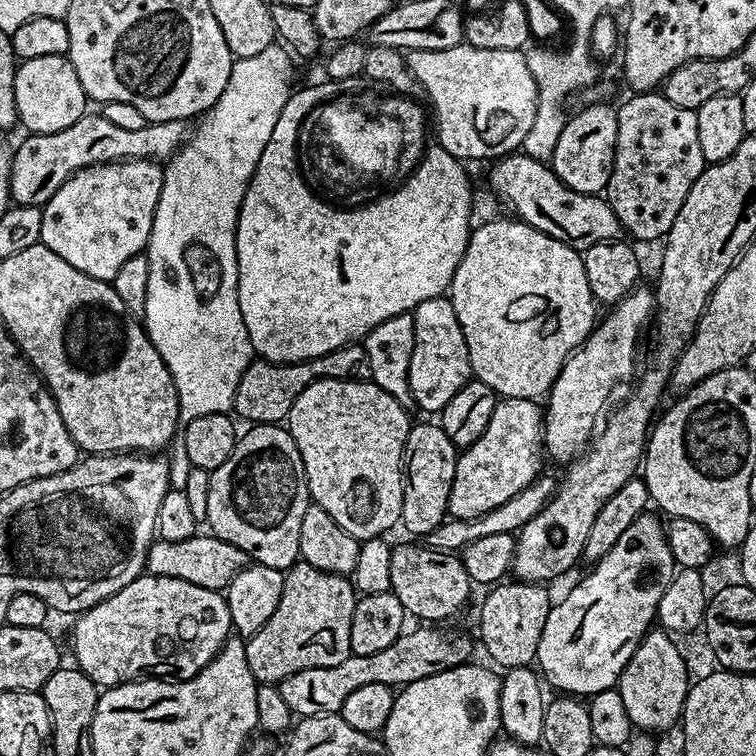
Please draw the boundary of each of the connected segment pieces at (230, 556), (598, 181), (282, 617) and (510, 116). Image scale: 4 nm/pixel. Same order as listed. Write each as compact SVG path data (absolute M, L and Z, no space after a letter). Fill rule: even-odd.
M197 534L182 542L166 542L159 538L153 540L148 548L146 572L150 576L182 578L186 582L194 582L194 586L220 592L227 589L230 581L247 568L249 563L249 556L238 550L238 546L211 534Z
M608 102L589 104L581 107L577 116L569 115L564 121L564 129L558 138L558 146L554 146L550 167L563 184L570 186L570 190L594 196L607 189L618 142L616 108L610 105Z
M297 562L287 569L278 610L258 634L247 637L244 649L250 674L257 685L278 685L300 670L336 666L352 655L350 622L358 593L346 576Z
M466 42L453 43L444 49L432 49L425 51L409 51L406 59L408 69L414 74L414 78L418 78L423 95L432 99L432 104L436 107L436 128L440 131L439 147L447 150L450 155L456 157L461 162L469 162L468 160L488 160L495 161L497 158L503 158L509 154L515 153L517 149L523 145L526 134L530 134L530 126L534 126L534 118L536 117L536 86L534 76L530 72L527 65L527 55L520 50L482 50L470 46Z

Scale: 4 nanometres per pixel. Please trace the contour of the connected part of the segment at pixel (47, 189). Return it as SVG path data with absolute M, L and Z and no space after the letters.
M92 115L78 118L78 122L74 122L74 126L66 126L66 130L25 135L25 140L15 145L8 191L17 205L43 206L62 186L62 182L91 164L113 164L115 160L167 162L180 151L186 139L186 124L183 120L161 124L146 122L142 130L122 130L122 126L114 126L114 122L107 120L104 115Z

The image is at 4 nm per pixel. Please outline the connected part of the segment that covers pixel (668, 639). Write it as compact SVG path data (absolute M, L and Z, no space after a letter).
M649 631L620 675L618 690L622 694L622 702L626 702L626 714L630 714L637 729L663 734L668 728L676 726L684 715L690 679L688 680L688 664L675 642L677 641L666 631Z

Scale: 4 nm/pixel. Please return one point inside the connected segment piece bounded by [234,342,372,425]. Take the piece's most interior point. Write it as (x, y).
(266, 391)

